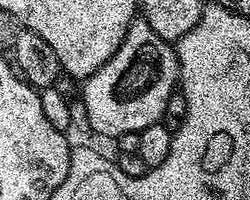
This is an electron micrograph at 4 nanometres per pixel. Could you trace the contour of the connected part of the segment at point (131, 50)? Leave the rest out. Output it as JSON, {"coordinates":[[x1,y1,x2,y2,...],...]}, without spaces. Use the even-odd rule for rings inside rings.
{"coordinates":[[137,17,128,26,126,37,122,41,122,45,118,45,114,57,110,57,110,61,106,61,106,65,102,65,93,75,83,80,84,115,88,118,89,125,98,134,105,135,108,141,116,140,122,133,140,132,142,129,146,129,146,125,161,122,167,102,177,91,179,82,180,66,175,46,162,37,158,37,158,33,154,33,154,29,150,29,150,25,143,17]]}

